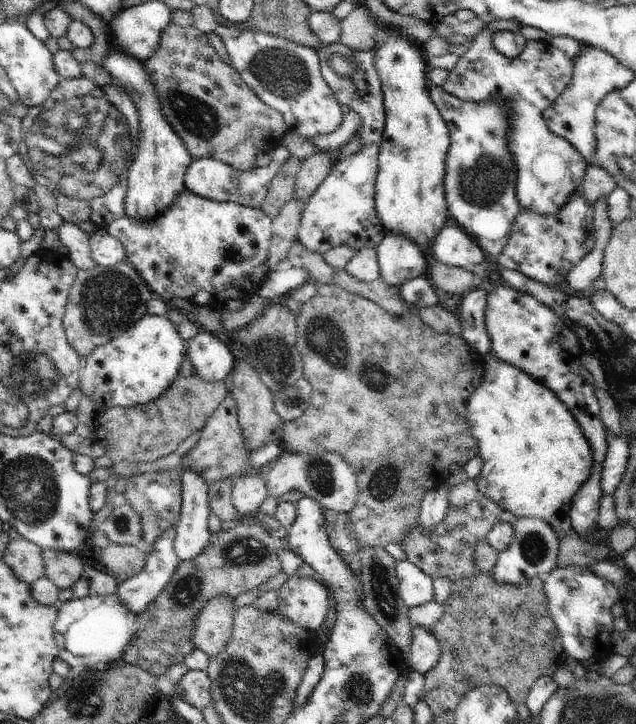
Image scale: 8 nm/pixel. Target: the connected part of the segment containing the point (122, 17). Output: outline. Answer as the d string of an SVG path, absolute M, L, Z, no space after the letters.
M150 1L120 11L109 22L110 42L141 63L156 52L172 9L162 1Z

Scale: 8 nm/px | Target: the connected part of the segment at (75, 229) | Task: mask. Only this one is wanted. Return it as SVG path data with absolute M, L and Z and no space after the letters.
M63 221L56 230L64 250L67 249L70 260L79 269L91 269L97 265L91 257L88 233L70 221Z

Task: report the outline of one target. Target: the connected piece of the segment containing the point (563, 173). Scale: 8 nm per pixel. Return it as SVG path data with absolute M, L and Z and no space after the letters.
M495 20L489 22L478 34L473 36L467 52L465 52L449 70L447 82L442 86L445 91L461 98L463 101L486 102L502 99L504 109L510 109L509 115L509 147L517 164L517 197L522 210L538 215L554 215L566 203L571 195L581 186L584 180L587 162L585 158L570 144L566 138L554 134L543 117L544 111L557 103L557 98L569 85L573 77L575 61L563 50L546 41L527 40L524 50L516 58L502 56L493 45L493 34L496 31L520 33L522 25L513 20Z

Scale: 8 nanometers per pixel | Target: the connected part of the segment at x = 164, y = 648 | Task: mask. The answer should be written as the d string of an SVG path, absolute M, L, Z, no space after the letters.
M241 521L227 532L220 531L204 552L192 560L179 562L171 581L137 616L137 629L123 660L158 678L171 666L182 663L195 648L194 623L206 602L220 595L234 598L258 589L282 570L277 540L260 523Z

